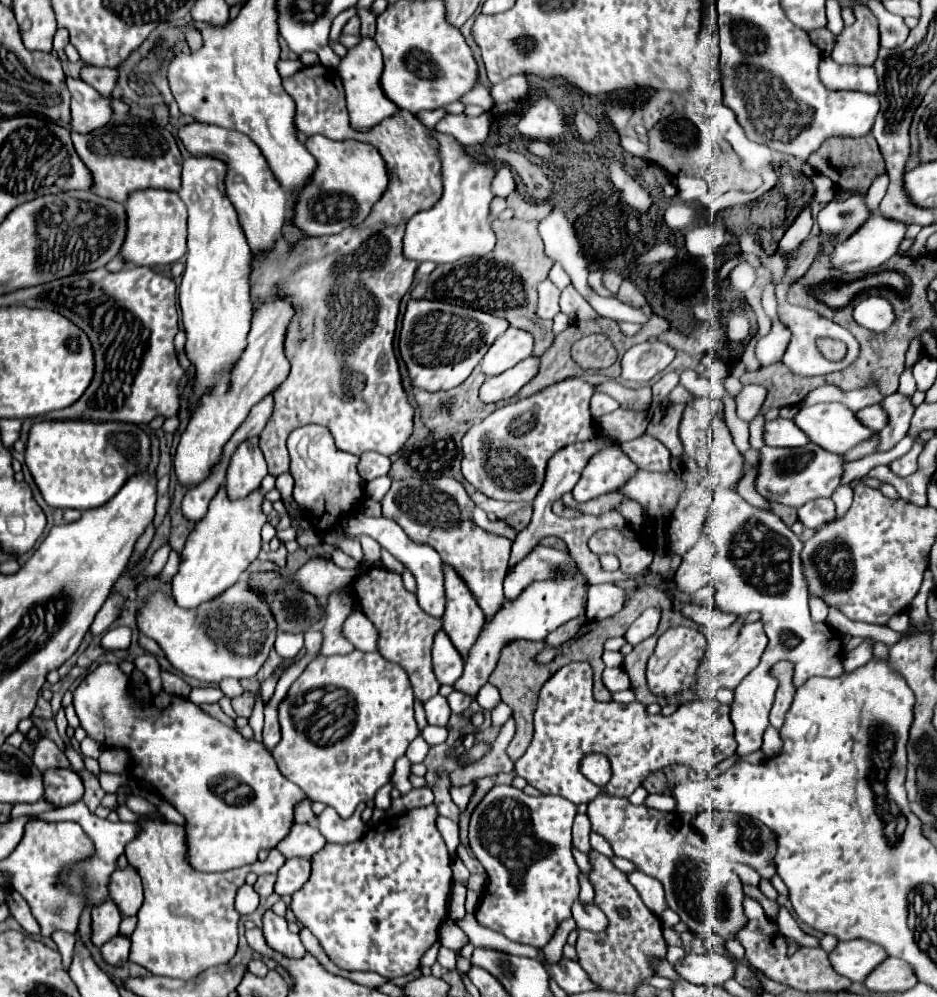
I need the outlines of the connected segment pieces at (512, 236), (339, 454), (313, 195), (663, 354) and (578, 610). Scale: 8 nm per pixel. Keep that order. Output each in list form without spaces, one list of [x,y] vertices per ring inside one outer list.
[[[511,218],[507,222],[493,222],[497,232],[497,244],[491,254],[483,258],[463,258],[453,264],[437,266],[425,280],[421,280],[411,298],[441,300],[459,306],[471,306],[475,310],[487,310],[499,318],[505,318],[511,326],[523,328],[531,334],[541,334],[551,328],[551,320],[537,316],[537,284],[547,278],[553,266],[551,258],[543,252],[543,240],[537,232],[537,222]]]
[[[309,424],[295,428],[287,438],[291,454],[291,476],[295,478],[293,498],[305,510],[319,518],[319,530],[331,528],[337,520],[357,512],[365,500],[365,480],[357,472],[359,456],[337,450],[331,432],[325,426]]]
[[[311,136],[305,146],[319,166],[297,200],[293,224],[309,236],[331,236],[349,226],[359,226],[389,184],[389,174],[379,150],[359,140],[335,142],[325,136]]]
[[[643,342],[629,348],[621,360],[621,378],[645,384],[663,372],[675,358],[675,350],[665,342]]]
[[[577,572],[575,576],[563,576],[557,580],[547,580],[547,582],[533,582],[515,602],[505,602],[503,608],[495,614],[491,622],[487,622],[471,648],[471,654],[465,662],[463,676],[459,682],[455,682],[455,688],[463,694],[471,694],[471,698],[477,696],[479,688],[487,682],[491,672],[495,670],[495,664],[499,660],[501,648],[517,638],[525,640],[543,640],[549,632],[565,624],[567,620],[573,620],[583,614],[583,604],[585,604],[585,576]]]

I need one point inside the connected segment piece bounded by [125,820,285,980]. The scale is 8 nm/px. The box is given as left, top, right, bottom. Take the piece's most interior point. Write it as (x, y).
(188, 923)

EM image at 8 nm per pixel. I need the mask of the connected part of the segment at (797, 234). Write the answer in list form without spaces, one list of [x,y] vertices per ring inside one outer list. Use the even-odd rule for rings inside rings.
[[[805,208],[805,210],[797,216],[797,220],[787,228],[787,232],[785,232],[785,236],[781,238],[779,246],[781,246],[783,250],[793,250],[793,248],[797,248],[797,246],[809,236],[811,226],[813,226],[811,210]]]

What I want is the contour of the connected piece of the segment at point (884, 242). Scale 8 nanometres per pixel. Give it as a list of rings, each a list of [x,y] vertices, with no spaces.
[[[875,212],[847,242],[835,244],[835,252],[831,256],[835,268],[843,272],[871,272],[885,264],[893,254],[897,254],[901,240],[905,238],[907,224],[893,222],[891,218],[883,218],[883,214]]]

